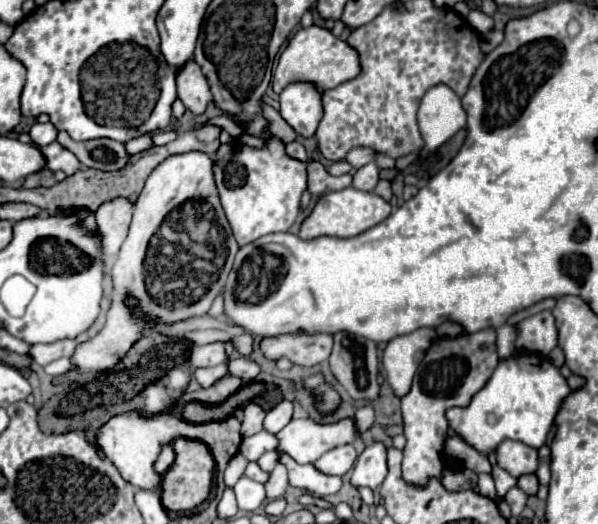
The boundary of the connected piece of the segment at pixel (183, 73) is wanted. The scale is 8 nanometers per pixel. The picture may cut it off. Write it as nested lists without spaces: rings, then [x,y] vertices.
[[[188,62],[176,76],[178,84],[178,98],[192,114],[202,114],[206,106],[212,102],[212,92],[208,80],[204,78],[202,70],[196,62]]]

